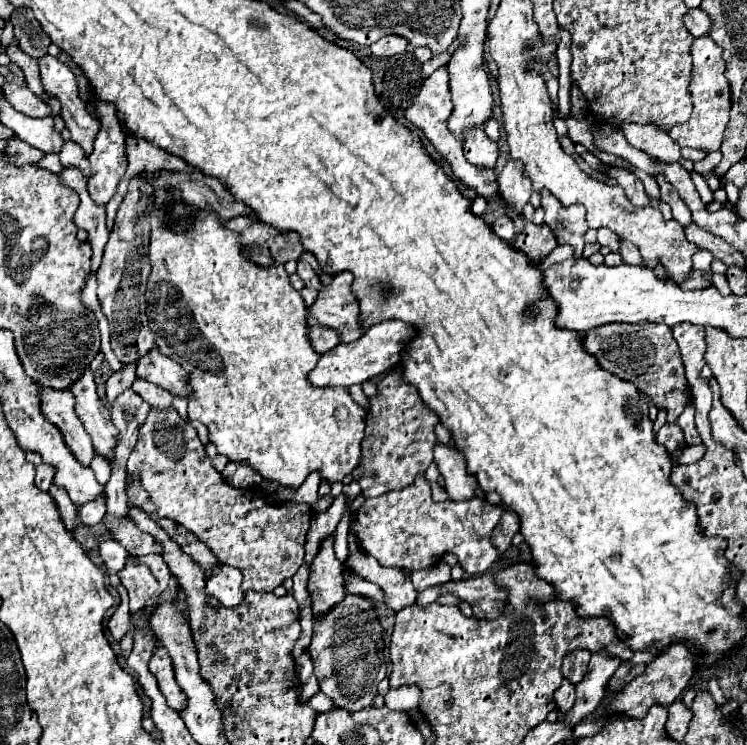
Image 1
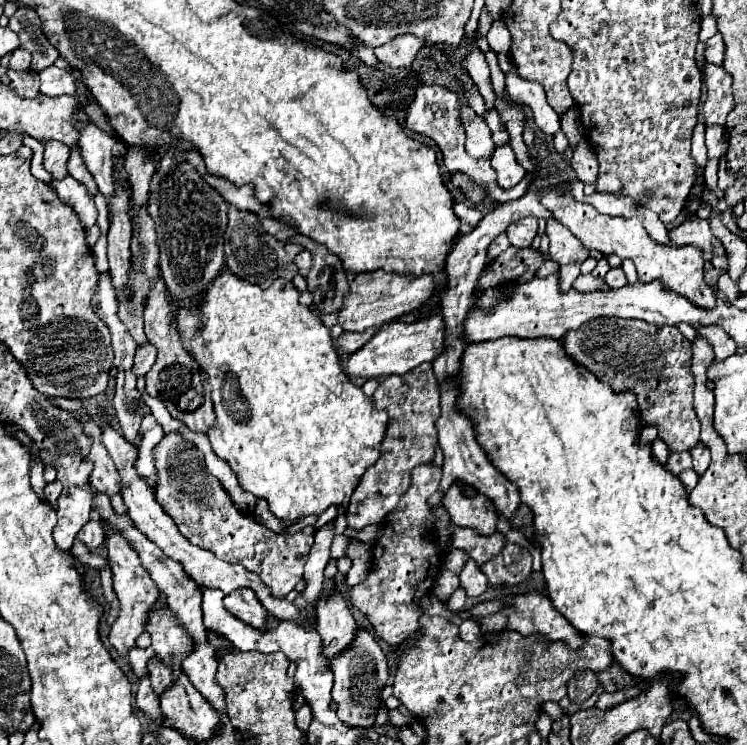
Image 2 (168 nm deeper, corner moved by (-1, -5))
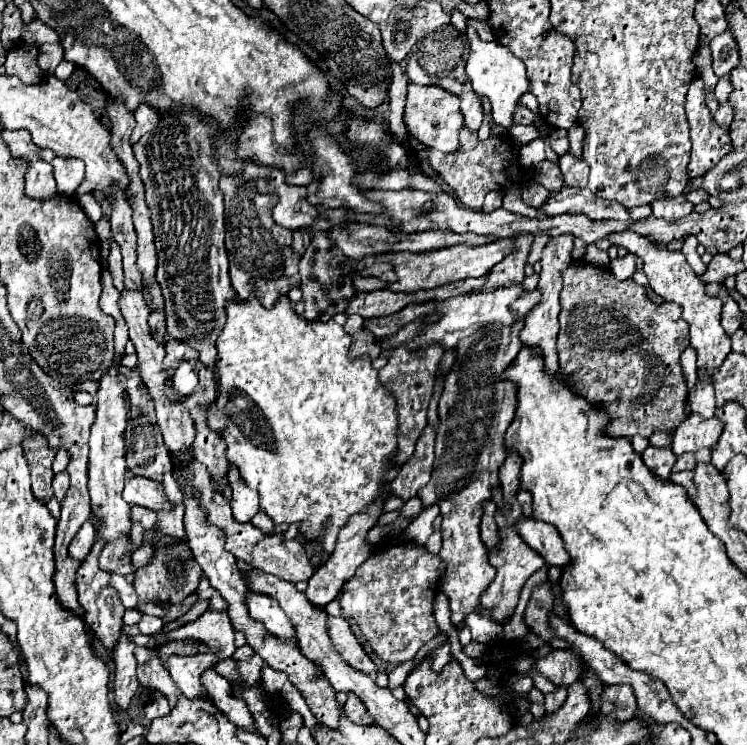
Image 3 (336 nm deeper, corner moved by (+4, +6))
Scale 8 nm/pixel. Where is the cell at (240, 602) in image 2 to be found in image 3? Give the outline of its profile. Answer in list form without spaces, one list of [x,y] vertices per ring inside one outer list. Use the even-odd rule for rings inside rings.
[[[247,592],[245,604],[249,608],[249,616],[257,622],[263,622],[271,634],[281,636],[281,638],[293,638],[295,636],[293,624],[289,622],[289,618],[285,616],[285,612],[277,604],[277,600],[269,598],[265,594]]]

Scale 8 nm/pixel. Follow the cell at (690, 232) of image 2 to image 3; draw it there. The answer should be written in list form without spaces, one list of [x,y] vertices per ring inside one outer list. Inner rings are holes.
[[[677,196],[673,200],[657,200],[651,204],[651,208],[653,208],[653,216],[663,220],[679,220],[685,214],[693,212],[693,204],[683,196]]]

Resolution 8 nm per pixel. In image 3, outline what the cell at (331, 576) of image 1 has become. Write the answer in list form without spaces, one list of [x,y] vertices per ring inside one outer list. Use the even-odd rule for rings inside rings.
[[[329,616],[327,618],[327,628],[329,628],[329,638],[331,638],[333,648],[337,648],[337,652],[341,654],[341,658],[349,666],[353,666],[355,670],[365,672],[365,674],[377,672],[377,666],[373,664],[373,660],[367,656],[367,652],[359,644],[359,640],[353,634],[351,624],[349,624],[347,618],[343,618],[343,616]]]

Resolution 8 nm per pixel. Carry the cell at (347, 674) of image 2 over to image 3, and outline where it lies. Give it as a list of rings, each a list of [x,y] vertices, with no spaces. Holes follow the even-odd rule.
[[[347,692],[347,702],[345,702],[343,710],[345,710],[345,716],[349,720],[353,720],[355,724],[371,724],[373,722],[373,718],[367,714],[363,702],[357,696],[353,696],[351,692]]]

